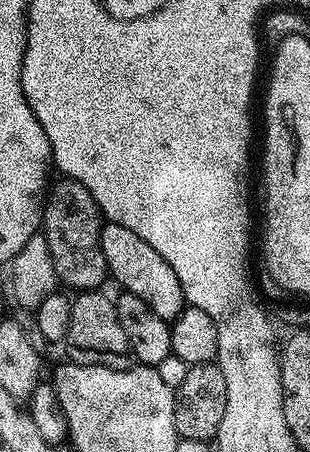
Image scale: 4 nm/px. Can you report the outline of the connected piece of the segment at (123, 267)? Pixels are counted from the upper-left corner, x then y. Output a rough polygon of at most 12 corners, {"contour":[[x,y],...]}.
{"contour":[[102,223],[109,276],[171,322],[175,270],[127,226]]}

